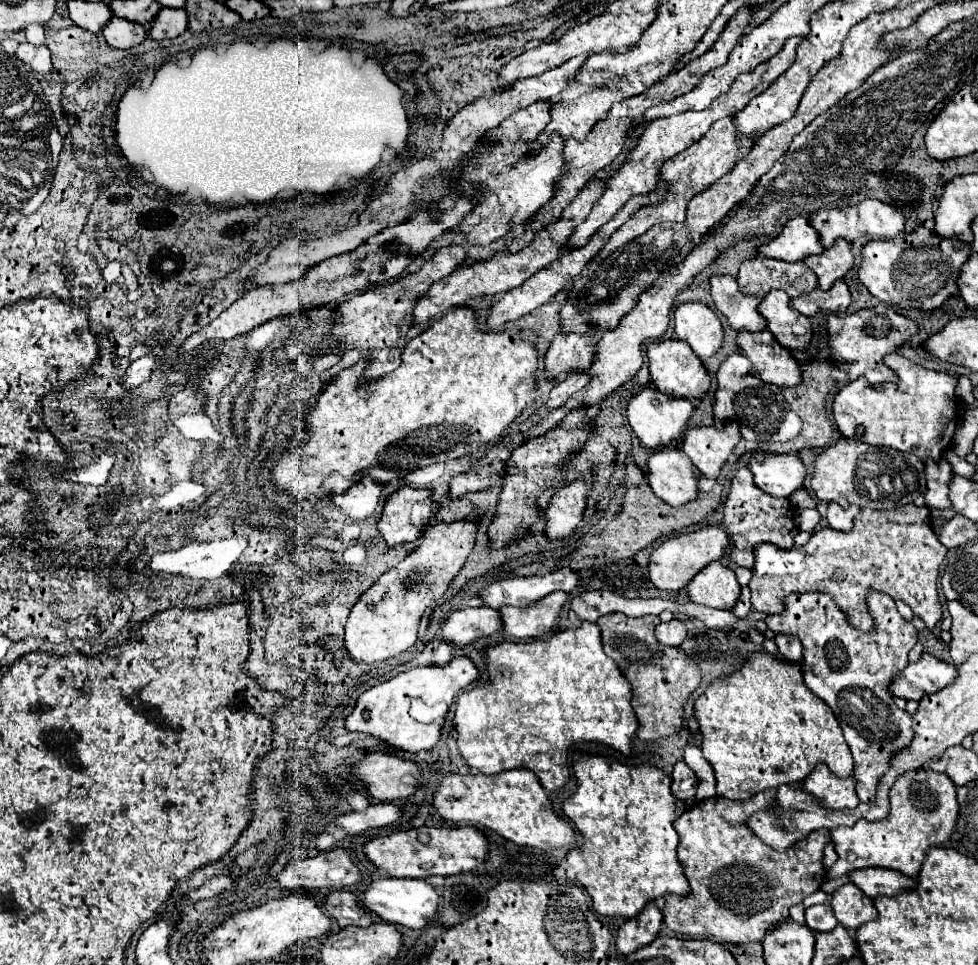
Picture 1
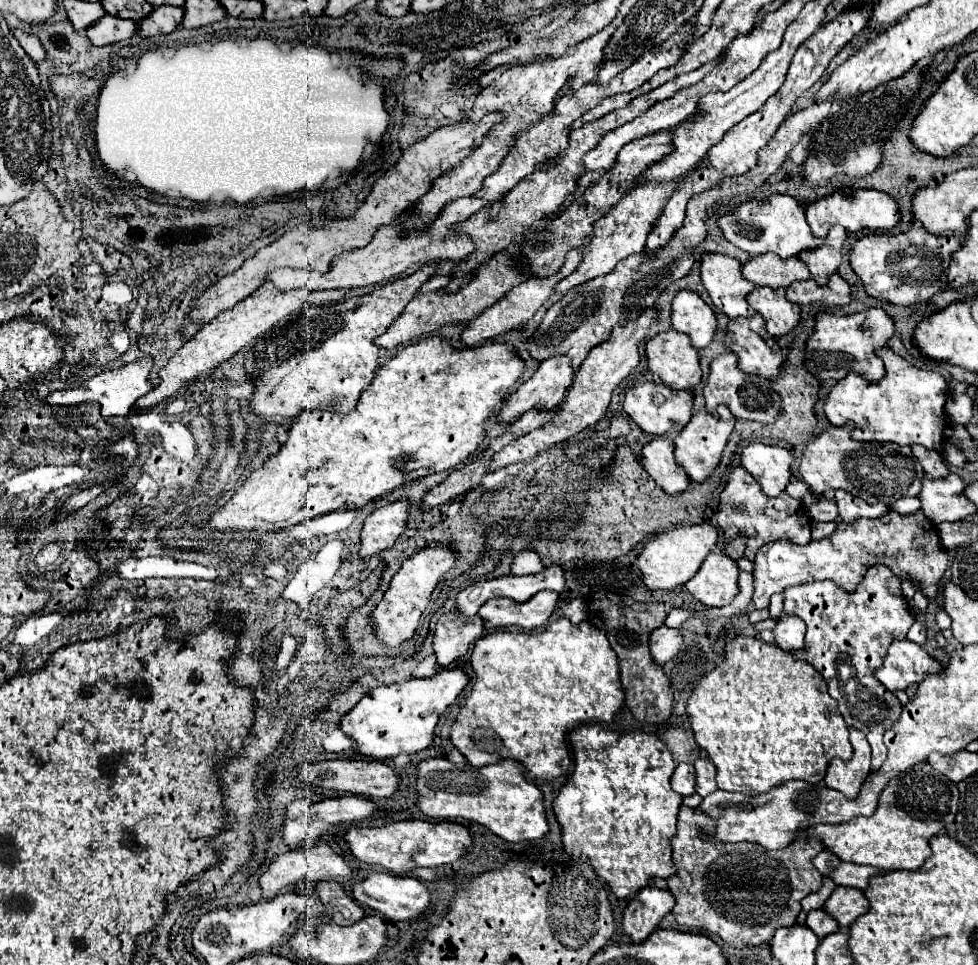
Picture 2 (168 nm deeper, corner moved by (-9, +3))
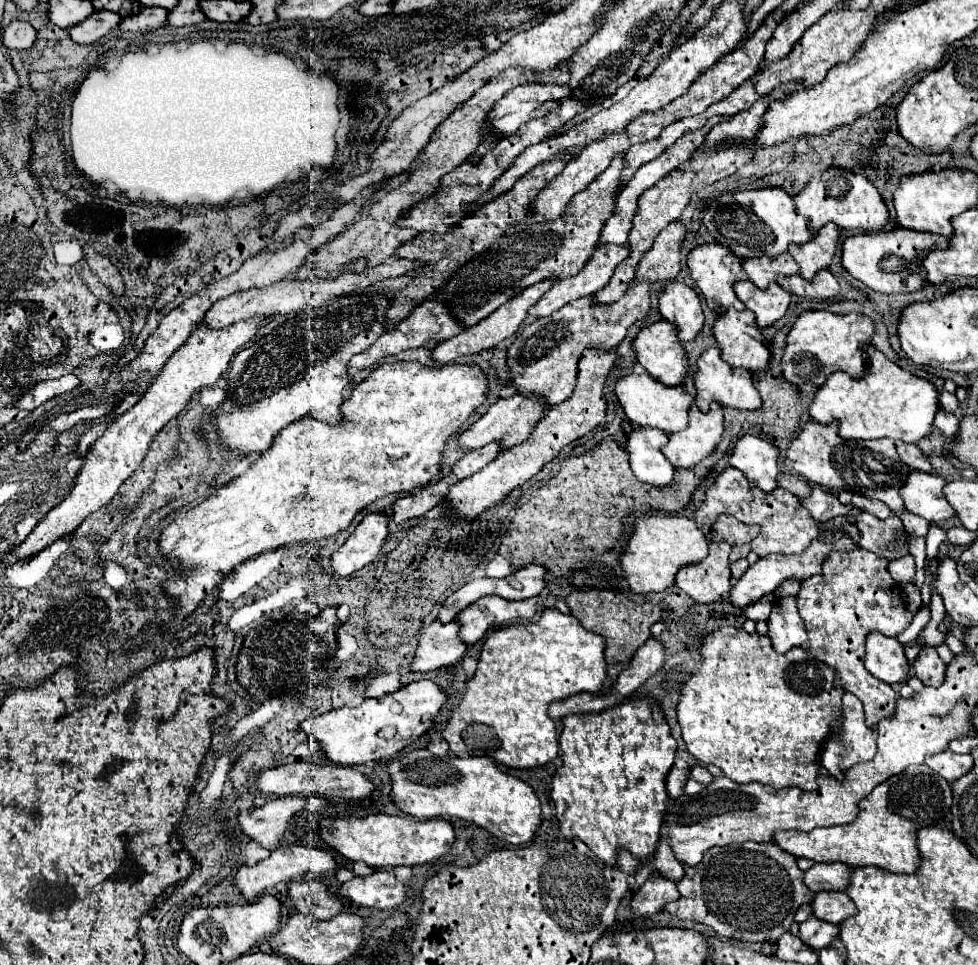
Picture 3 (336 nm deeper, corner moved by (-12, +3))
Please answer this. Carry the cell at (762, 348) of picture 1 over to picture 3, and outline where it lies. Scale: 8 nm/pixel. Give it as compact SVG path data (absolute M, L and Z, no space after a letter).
M731 310L717 318L713 334L725 362L745 370L765 370L769 366L769 344L763 340L749 310Z

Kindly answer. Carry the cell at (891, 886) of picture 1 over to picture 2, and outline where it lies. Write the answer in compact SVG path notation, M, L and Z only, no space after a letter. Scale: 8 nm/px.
M838 864L828 878L836 884L836 886L848 886L848 888L858 888L864 890L868 886L868 878L878 874L882 870L874 868L874 866L858 866L858 864Z

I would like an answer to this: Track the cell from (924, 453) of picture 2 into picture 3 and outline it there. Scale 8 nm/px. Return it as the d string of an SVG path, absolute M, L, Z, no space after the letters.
M897 440L895 446L897 446L897 452L901 456L901 462L907 464L909 468L915 468L915 470L921 470L921 472L933 470L929 458L923 454L923 450L917 444L905 444L905 442Z

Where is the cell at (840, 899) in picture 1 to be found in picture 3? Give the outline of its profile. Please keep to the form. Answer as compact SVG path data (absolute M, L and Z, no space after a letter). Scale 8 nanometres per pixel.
M817 892L811 906L813 916L831 924L841 924L845 918L857 914L853 900L845 892Z

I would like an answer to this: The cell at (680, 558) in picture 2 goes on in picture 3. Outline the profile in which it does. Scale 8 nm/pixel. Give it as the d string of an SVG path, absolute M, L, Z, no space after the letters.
M655 514L655 516L637 518L635 532L621 554L621 564L631 592L651 594L671 588L675 584L677 572L689 564L705 560L707 552L709 552L707 538L697 528L693 518Z

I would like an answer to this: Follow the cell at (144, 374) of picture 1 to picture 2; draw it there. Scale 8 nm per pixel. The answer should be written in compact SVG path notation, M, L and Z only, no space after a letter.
M146 356L146 358L140 358L140 360L136 360L136 362L132 362L132 364L124 366L124 368L100 372L100 374L92 376L90 380L82 382L78 388L50 392L44 398L44 404L50 404L50 406L70 406L70 404L78 404L78 402L84 402L84 400L96 400L102 406L102 416L104 418L108 418L108 416L130 416L134 402L140 396L144 396L146 392L152 390L152 384L148 380L150 370L152 370L152 358Z

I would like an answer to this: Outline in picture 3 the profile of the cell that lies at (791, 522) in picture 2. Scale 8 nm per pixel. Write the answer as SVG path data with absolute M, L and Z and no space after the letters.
M727 466L715 480L715 484L709 486L705 502L699 506L695 512L697 526L705 532L711 534L713 524L719 520L721 514L735 516L743 524L759 524L761 532L753 540L751 550L757 556L767 556L773 552L783 552L783 554L801 554L817 536L819 536L819 524L811 518L809 510L785 488L775 488L771 494L761 492L759 488L753 488L745 474L733 466Z

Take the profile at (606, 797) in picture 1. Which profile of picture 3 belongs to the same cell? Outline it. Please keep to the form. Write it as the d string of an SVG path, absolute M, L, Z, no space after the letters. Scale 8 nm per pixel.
M641 698L607 708L597 714L565 716L559 748L563 766L553 776L551 798L557 808L555 818L563 836L567 840L579 838L597 858L601 858L611 868L619 868L617 858L621 850L631 852L639 860L653 858L657 852L657 842L661 838L661 824L669 808L665 778L673 766L677 752L677 744L659 706L651 704L649 698Z

